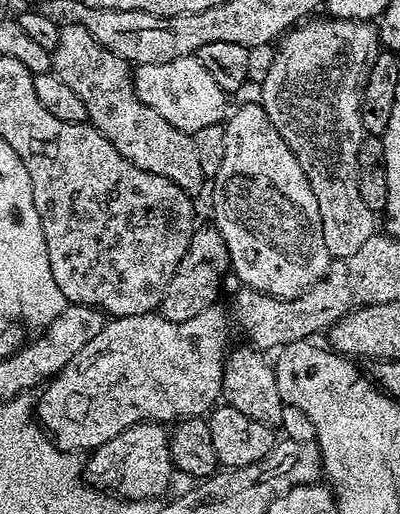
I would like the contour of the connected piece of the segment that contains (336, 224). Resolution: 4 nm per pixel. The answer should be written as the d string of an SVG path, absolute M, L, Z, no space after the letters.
M308 18L284 33L279 41L280 53L268 64L268 73L260 84L259 103L264 105L274 130L290 146L302 174L318 198L318 214L322 218L322 238L326 238L326 250L334 258L343 258L356 251L366 243L366 238L377 235L377 213L362 202L358 194L358 146L366 135L362 126L362 94L370 66L374 66L376 55L382 50L380 30L370 20L334 20Z

